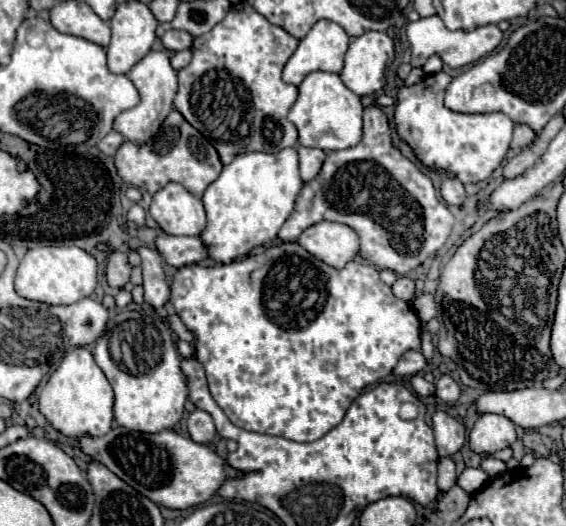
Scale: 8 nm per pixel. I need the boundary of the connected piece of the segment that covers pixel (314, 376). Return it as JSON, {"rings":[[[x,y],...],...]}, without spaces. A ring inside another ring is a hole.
{"rings":[[[281,243],[275,247],[269,247],[267,251],[259,255],[249,255],[245,259],[237,259],[229,265],[187,265],[177,269],[173,283],[171,283],[171,299],[169,299],[181,317],[181,321],[187,325],[187,329],[197,337],[195,357],[201,361],[207,373],[209,389],[217,405],[223,409],[223,413],[229,417],[231,423],[235,423],[241,429],[255,431],[255,433],[267,433],[267,435],[281,435],[293,441],[317,441],[327,431],[331,431],[335,425],[339,425],[345,417],[347,407],[353,403],[353,399],[371,383],[387,377],[403,353],[415,349],[421,349],[421,321],[413,309],[413,327],[411,327],[411,303],[397,299],[391,293],[391,287],[385,285],[379,279],[379,269],[365,261],[349,261],[343,269],[333,269],[325,265],[323,261],[315,259],[311,253],[307,253],[299,243]]]}

